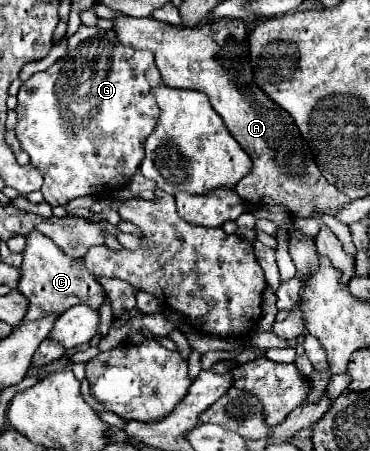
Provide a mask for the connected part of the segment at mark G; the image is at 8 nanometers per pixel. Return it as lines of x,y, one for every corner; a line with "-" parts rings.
81,24
67,40
67,54
51,68
33,74
23,82
17,94
17,140
31,156
31,164
43,172
43,196
51,206
65,204
79,196
109,196
125,188
141,166
145,156
143,142
157,124
159,106
151,94
153,86
161,84
153,54
135,50
117,40
113,30

